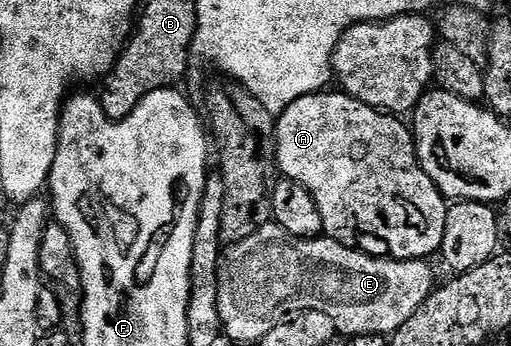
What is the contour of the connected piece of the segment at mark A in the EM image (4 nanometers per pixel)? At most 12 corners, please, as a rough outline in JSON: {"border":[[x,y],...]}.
{"border":[[343,92],[276,118],[324,234],[431,259],[449,203],[397,115]]}

